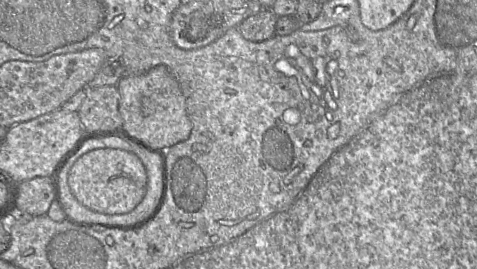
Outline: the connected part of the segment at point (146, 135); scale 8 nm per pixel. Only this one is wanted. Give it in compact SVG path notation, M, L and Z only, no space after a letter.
M156 66L147 72L125 74L116 84L119 92L120 126L136 142L156 151L184 141L190 135L192 123L178 81L164 66Z

